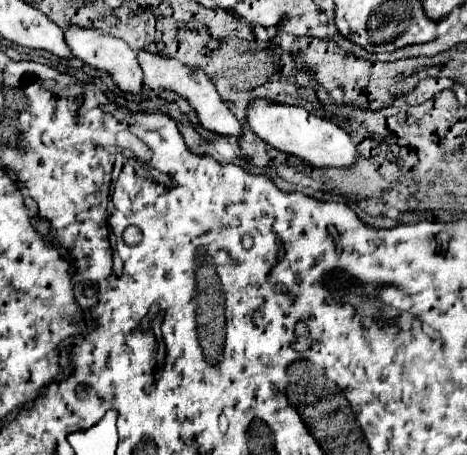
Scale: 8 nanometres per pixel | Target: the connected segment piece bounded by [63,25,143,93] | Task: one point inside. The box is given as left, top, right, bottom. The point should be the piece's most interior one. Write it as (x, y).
(102, 51)

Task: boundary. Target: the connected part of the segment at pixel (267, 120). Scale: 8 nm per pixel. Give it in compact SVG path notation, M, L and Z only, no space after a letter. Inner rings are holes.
M251 99L247 105L249 127L269 145L279 151L301 157L315 167L349 167L357 159L357 149L351 137L335 123L311 115L307 109L287 103L277 103L271 99Z

